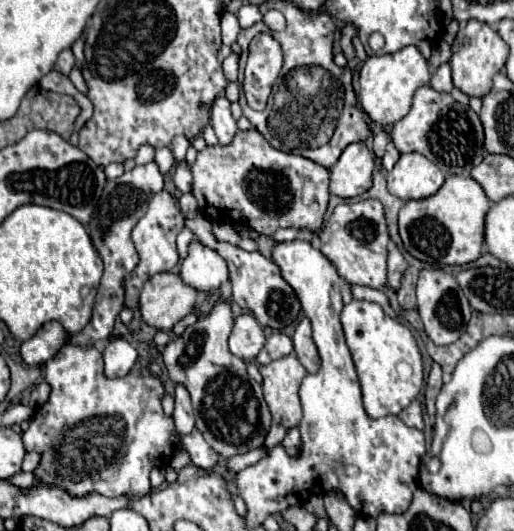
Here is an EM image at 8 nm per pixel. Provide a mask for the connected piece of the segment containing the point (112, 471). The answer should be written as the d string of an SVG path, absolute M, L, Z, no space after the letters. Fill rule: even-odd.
M66 344L52 360L46 362L44 380L52 388L50 398L42 408L38 408L30 420L30 428L22 434L26 450L42 454L42 462L36 468L36 478L40 482L60 486L74 496L90 493L144 496L150 492L148 470L164 466L168 458L164 452L164 434L170 444L172 436L176 436L176 444L190 454L190 462L194 466L212 470L218 464L218 454L210 450L196 428L184 436L172 430L172 416L164 416L162 412L164 386L154 374L128 374L124 378L110 380L104 376L102 354L96 346ZM130 462L132 484L126 484L126 466L130 466Z

